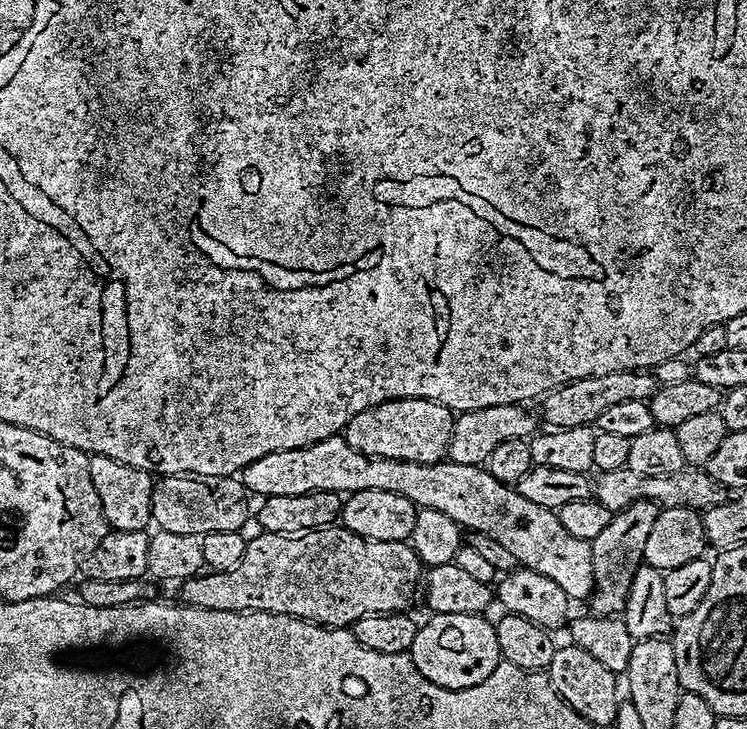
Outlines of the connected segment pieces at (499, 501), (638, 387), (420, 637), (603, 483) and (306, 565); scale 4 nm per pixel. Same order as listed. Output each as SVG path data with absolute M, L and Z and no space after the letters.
M337 434L316 440L310 446L283 448L274 454L262 454L254 462L244 465L242 483L245 489L251 495L253 492L257 498L311 492L351 494L358 490L386 490L390 494L402 494L417 508L442 510L442 514L454 518L454 522L458 522L461 529L490 534L490 538L495 538L501 546L506 546L506 550L510 550L510 554L514 554L517 565L534 570L538 574L546 574L546 578L558 582L558 586L566 590L569 601L576 602L583 596L585 599L592 594L594 566L591 543L582 538L574 538L574 534L566 534L553 509L530 502L516 491L513 485L503 484L501 480L494 478L484 466L462 466L451 462L419 464L406 460L391 460L388 456L367 456L354 450L354 446L350 446L350 442L346 442L343 435Z
M618 370L610 374L598 374L590 378L578 378L571 380L569 384L563 384L561 388L550 390L539 401L539 415L545 425L552 428L569 428L570 426L592 426L596 419L607 407L617 405L618 402L633 401L634 399L651 401L656 392L658 383L651 371Z
M475 612L474 614L432 614L429 620L419 625L414 634L414 642L410 655L414 666L422 678L426 678L434 686L445 688L451 692L466 690L478 686L486 678L490 678L492 671L502 663L498 650L495 623L487 615Z
M685 466L681 472L666 474L662 478L646 478L646 474L634 474L634 470L619 468L601 472L594 480L594 499L602 502L606 510L620 512L636 500L652 500L665 508L694 508L707 510L729 499L729 489L724 488L700 466Z
M343 526L311 528L305 532L262 532L248 542L242 562L234 570L205 571L179 585L179 599L195 608L231 612L269 612L325 624L328 628L348 628L358 618L375 612L402 612L411 609L422 580L422 565L411 543L403 540L382 542L354 534Z

